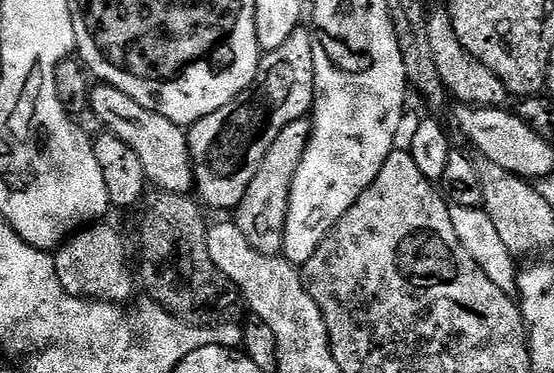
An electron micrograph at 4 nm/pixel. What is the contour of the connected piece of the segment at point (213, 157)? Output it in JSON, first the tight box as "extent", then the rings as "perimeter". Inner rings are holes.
{"extent":[187,25,316,212],"perimeter":[[[301,25],[285,42],[277,45],[277,49],[260,58],[255,80],[245,91],[233,97],[229,105],[221,105],[221,109],[209,113],[209,117],[190,124],[187,144],[191,150],[191,168],[195,171],[194,190],[199,191],[198,198],[208,208],[230,212],[238,207],[241,197],[245,197],[245,189],[249,189],[249,181],[253,181],[281,129],[312,110],[316,46],[312,32]]]}

